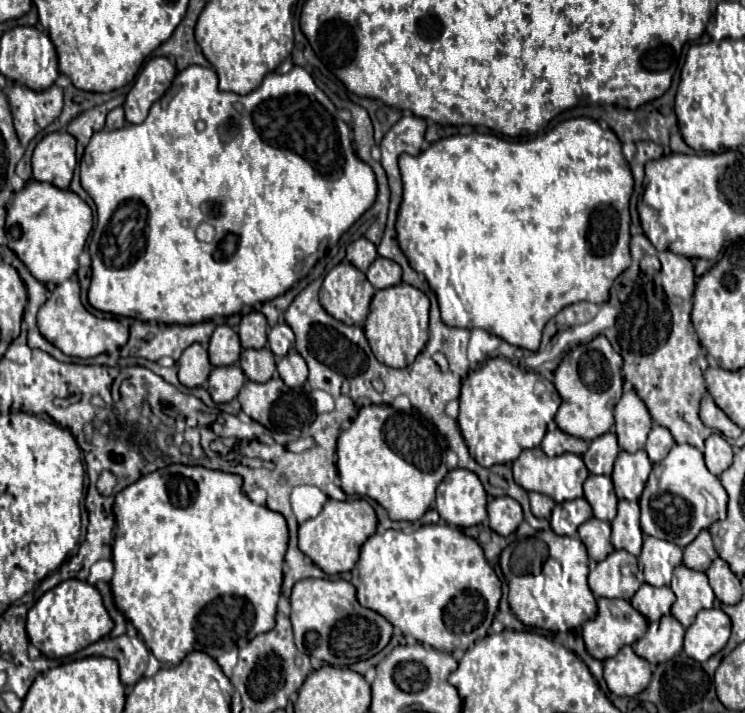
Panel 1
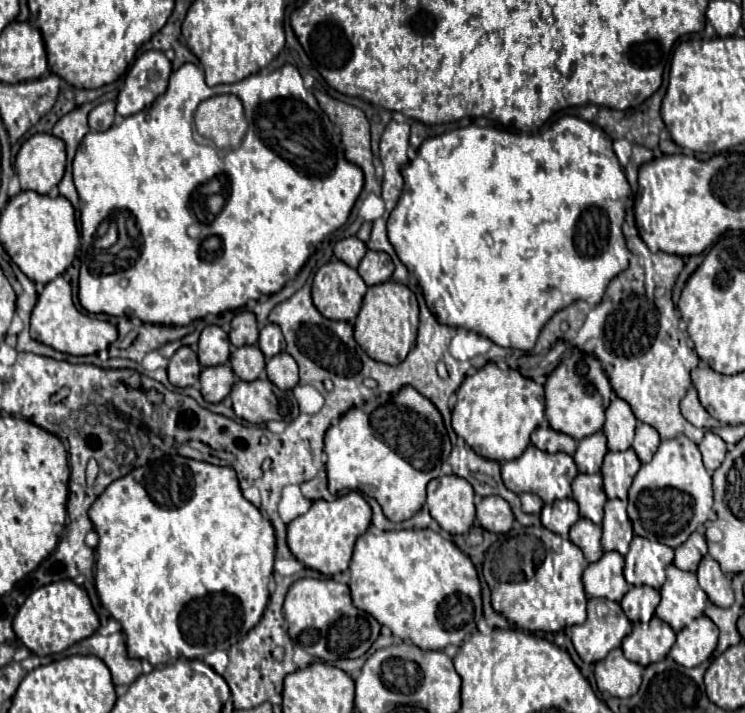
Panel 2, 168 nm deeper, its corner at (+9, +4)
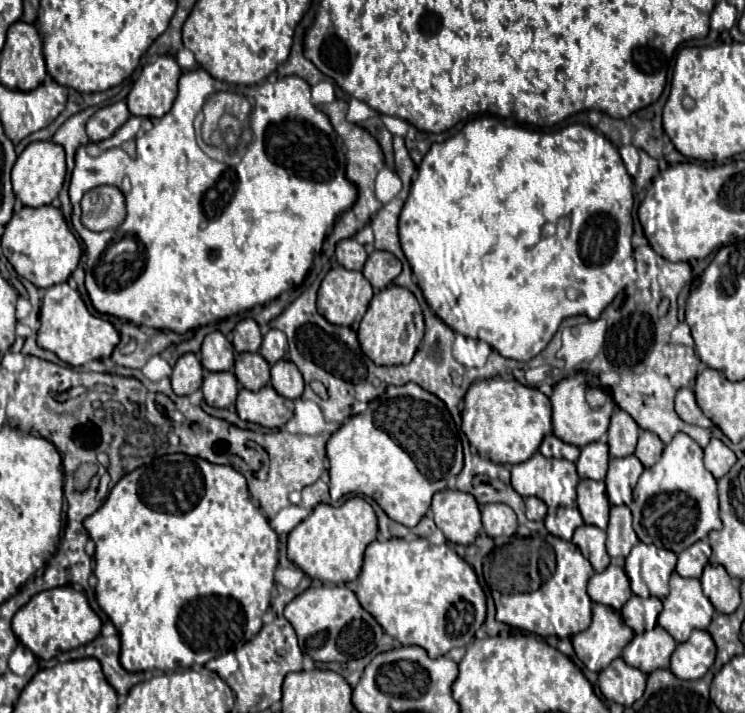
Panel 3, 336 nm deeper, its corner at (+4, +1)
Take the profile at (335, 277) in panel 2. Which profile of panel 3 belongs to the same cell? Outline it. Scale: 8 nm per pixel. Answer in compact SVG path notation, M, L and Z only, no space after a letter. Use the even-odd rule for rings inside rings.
M334 267L318 289L318 313L334 325L358 323L372 299L372 285L360 271Z

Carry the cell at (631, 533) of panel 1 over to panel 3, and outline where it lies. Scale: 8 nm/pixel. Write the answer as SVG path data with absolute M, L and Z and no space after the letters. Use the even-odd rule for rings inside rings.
M626 505L610 509L606 536L606 549L610 557L626 557L638 543L638 537L632 529L632 513Z

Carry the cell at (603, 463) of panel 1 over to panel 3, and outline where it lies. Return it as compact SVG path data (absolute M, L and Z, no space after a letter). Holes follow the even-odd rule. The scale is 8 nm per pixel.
M604 441L588 443L586 447L582 447L580 457L576 461L580 479L604 481L608 471L608 461L610 461L610 455L608 455L608 445Z

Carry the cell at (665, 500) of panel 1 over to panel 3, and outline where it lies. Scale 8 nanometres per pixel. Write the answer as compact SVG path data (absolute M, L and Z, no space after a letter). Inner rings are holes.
M676 433L664 447L658 463L644 469L640 485L632 491L634 503L642 509L642 527L650 535L650 541L662 549L674 551L676 555L696 541L704 541L710 531L722 529L722 521L718 517L716 479L704 467L702 455L700 445L692 437Z

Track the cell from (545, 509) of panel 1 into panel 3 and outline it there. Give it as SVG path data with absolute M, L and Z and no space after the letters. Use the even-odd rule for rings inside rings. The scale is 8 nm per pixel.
M526 497L526 517L532 521L542 521L546 517L546 505L536 497Z

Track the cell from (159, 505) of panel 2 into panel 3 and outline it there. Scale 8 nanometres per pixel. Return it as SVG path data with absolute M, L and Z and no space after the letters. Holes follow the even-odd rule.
M184 453L164 455L154 459L152 467L138 467L132 473L124 475L110 491L104 505L92 515L84 519L84 527L90 539L96 545L94 553L94 575L96 575L96 601L100 609L110 617L114 627L120 633L120 663L126 671L174 671L180 665L204 665L206 661L218 657L220 653L234 651L236 647L250 641L262 627L262 615L270 607L270 597L274 589L274 569L278 565L279 538L276 531L270 527L268 519L260 513L256 505L252 505L246 479L242 473L232 469L230 465L216 465L200 457L190 457Z

